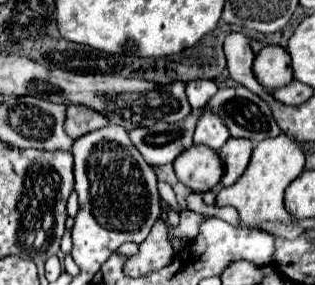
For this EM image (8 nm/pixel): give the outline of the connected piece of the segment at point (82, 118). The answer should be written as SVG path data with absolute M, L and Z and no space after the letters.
M81 105L67 107L65 131L71 139L79 139L81 135L101 129L105 125L107 125L107 119L103 115L97 115L97 111L89 111L89 107L81 107Z

